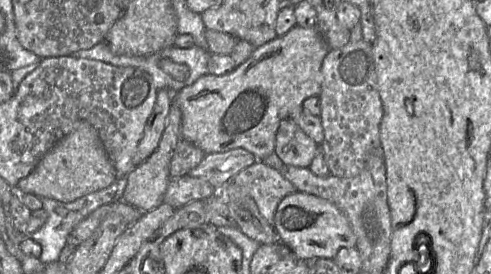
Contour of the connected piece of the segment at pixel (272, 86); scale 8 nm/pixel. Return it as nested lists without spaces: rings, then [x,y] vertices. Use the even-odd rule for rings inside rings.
[[[296,25],[291,28],[284,36],[278,36],[273,40],[261,45],[260,47],[256,47],[249,58],[231,72],[224,75],[205,74],[198,78],[192,85],[189,85],[179,91],[173,92],[172,102],[179,106],[182,114],[181,138],[193,143],[202,149],[205,154],[225,152],[236,148],[243,148],[253,153],[258,160],[263,160],[275,152],[276,133],[280,121],[283,119],[293,119],[295,121],[298,115],[304,110],[304,100],[312,96],[319,97],[323,81],[321,67],[323,60],[329,51],[330,48],[328,44],[315,26],[304,28]]]

